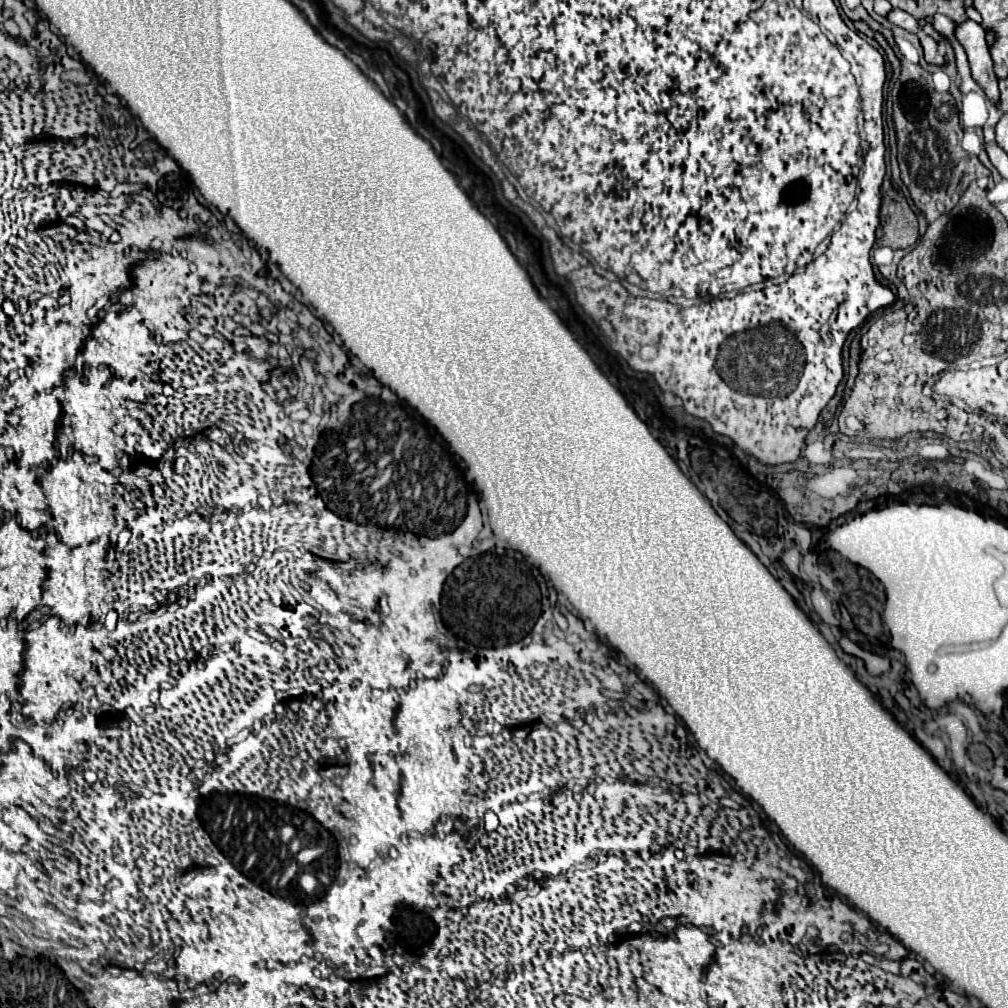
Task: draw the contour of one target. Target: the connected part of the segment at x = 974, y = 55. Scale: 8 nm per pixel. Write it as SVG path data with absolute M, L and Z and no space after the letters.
M966 20L962 24L956 24L954 36L962 44L962 48L966 50L972 78L982 86L982 90L986 92L990 102L996 104L998 98L1000 98L998 78L994 76L992 58L990 58L990 52L988 52L986 34L984 34L982 26L978 22L974 22L974 20Z

